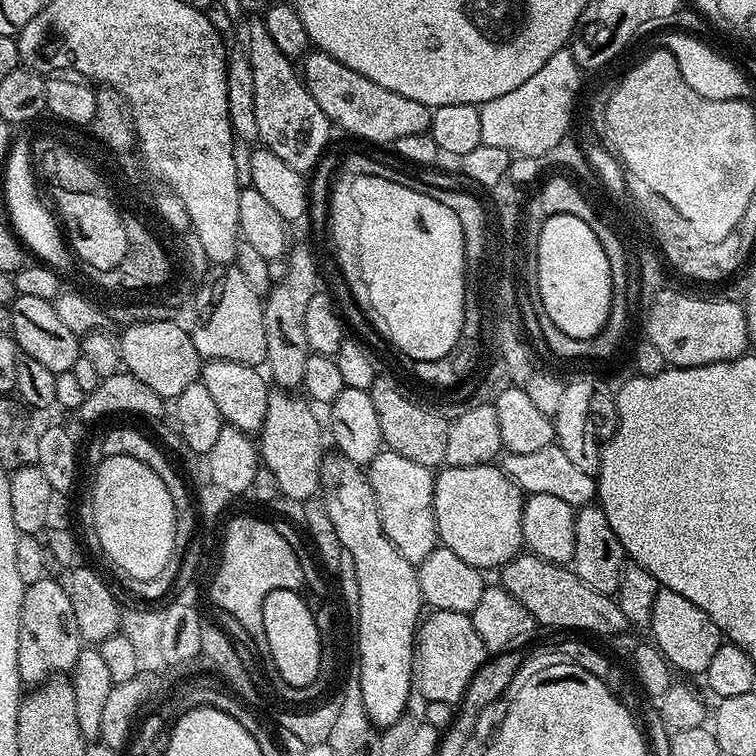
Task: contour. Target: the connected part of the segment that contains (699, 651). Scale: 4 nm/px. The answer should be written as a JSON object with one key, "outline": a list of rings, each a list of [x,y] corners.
{"outline":[[[661,587],[654,598],[654,614],[650,625],[651,639],[660,653],[666,657],[677,673],[698,672],[704,674],[710,666],[710,660],[722,645],[720,627],[712,621],[690,598],[682,598],[674,590]]]}

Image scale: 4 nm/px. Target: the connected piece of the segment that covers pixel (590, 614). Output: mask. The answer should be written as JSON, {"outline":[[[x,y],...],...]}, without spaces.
{"outline":[[[521,554],[499,569],[498,576],[504,589],[514,594],[514,598],[518,598],[518,602],[522,602],[526,610],[530,610],[537,625],[544,627],[545,624],[548,628],[577,628],[580,631],[577,633],[597,632],[600,636],[616,636],[619,632],[629,631],[629,622],[615,599],[586,586],[586,582],[582,582],[582,578],[578,578],[571,567],[551,564],[541,556]]]}

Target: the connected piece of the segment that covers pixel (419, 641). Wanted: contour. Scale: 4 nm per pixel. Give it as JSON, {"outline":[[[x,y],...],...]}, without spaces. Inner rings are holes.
{"outline":[[[432,610],[421,619],[412,649],[412,678],[415,691],[427,701],[459,705],[467,684],[485,661],[486,649],[482,638],[478,638],[478,630],[474,630],[469,613]]]}

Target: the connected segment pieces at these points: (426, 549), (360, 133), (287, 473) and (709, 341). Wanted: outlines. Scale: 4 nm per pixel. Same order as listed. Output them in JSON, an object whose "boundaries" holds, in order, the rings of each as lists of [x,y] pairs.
{"boundaries":[[[[381,450],[366,468],[368,481],[378,502],[378,514],[382,518],[382,530],[390,542],[406,558],[406,562],[419,566],[426,554],[438,547],[436,515],[434,514],[434,486],[436,478],[433,469],[418,466],[402,454]]],[[[319,50],[309,51],[303,57],[302,83],[307,86],[314,102],[322,106],[322,114],[326,114],[339,131],[341,128],[368,144],[395,146],[398,138],[427,132],[432,121],[432,109],[427,104],[414,102],[414,98],[406,98],[402,94],[394,94],[394,90],[386,90],[386,86],[370,82],[366,74],[350,70],[350,66]]],[[[272,390],[268,393],[266,418],[258,433],[258,451],[263,467],[278,478],[283,499],[307,502],[321,491],[320,458],[325,455],[326,447],[320,441],[320,424],[312,411],[313,405],[295,391]]],[[[665,287],[657,291],[648,308],[648,339],[662,353],[665,365],[673,368],[706,366],[736,360],[749,351],[748,327],[743,303],[736,300],[699,300]]]]}

